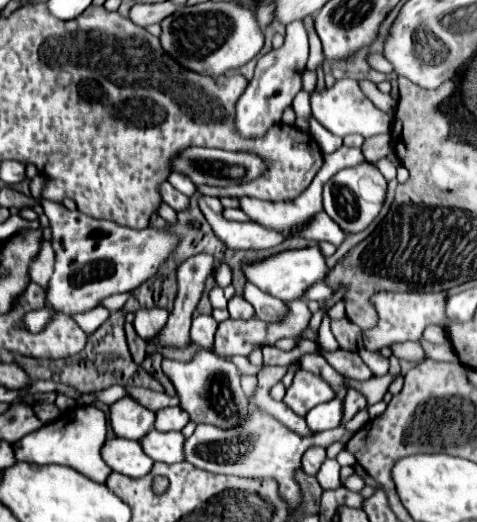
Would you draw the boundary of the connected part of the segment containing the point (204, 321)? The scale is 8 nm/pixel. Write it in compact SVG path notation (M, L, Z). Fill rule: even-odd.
M194 316L192 320L192 342L204 346L204 348L212 348L214 342L214 332L218 328L218 322L212 316Z

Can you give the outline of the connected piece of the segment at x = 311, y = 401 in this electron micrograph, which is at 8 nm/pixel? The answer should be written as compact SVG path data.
M298 370L292 386L286 390L284 404L288 404L288 408L294 410L298 416L306 416L310 408L328 402L332 398L334 392L322 378L318 378L312 372Z

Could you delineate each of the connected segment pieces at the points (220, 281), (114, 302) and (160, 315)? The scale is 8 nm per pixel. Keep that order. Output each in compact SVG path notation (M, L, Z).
M216 264L216 268L214 268L212 276L214 276L214 280L216 280L216 284L218 284L220 288L226 288L226 286L232 282L230 268L228 268L228 266L224 266L224 264Z
M112 294L112 296L104 298L104 300L100 300L100 306L108 308L110 312L116 312L116 310L120 310L124 306L124 302L128 300L128 296L130 294Z
M157 306L146 310L138 310L136 312L136 318L134 318L134 328L138 332L140 338L144 338L144 341L148 342L152 339L152 336L156 336L160 330L166 324L169 316L169 312L158 308Z

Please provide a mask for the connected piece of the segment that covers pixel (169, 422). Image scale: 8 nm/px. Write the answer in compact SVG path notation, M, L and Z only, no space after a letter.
M170 406L170 408L162 408L156 412L156 430L160 432L170 432L170 430L182 430L188 424L188 414L178 408L178 406Z

